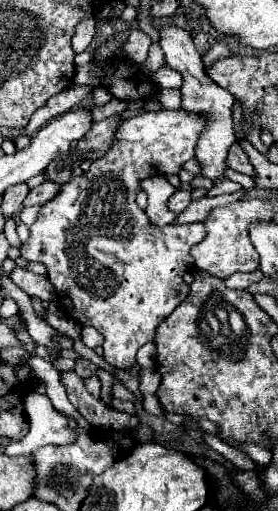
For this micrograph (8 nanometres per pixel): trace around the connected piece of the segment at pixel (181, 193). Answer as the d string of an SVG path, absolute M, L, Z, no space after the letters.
M177 190L177 192L169 198L169 202L167 202L167 206L169 206L169 210L171 210L173 214L181 214L189 204L191 204L191 192L187 192L187 190Z

